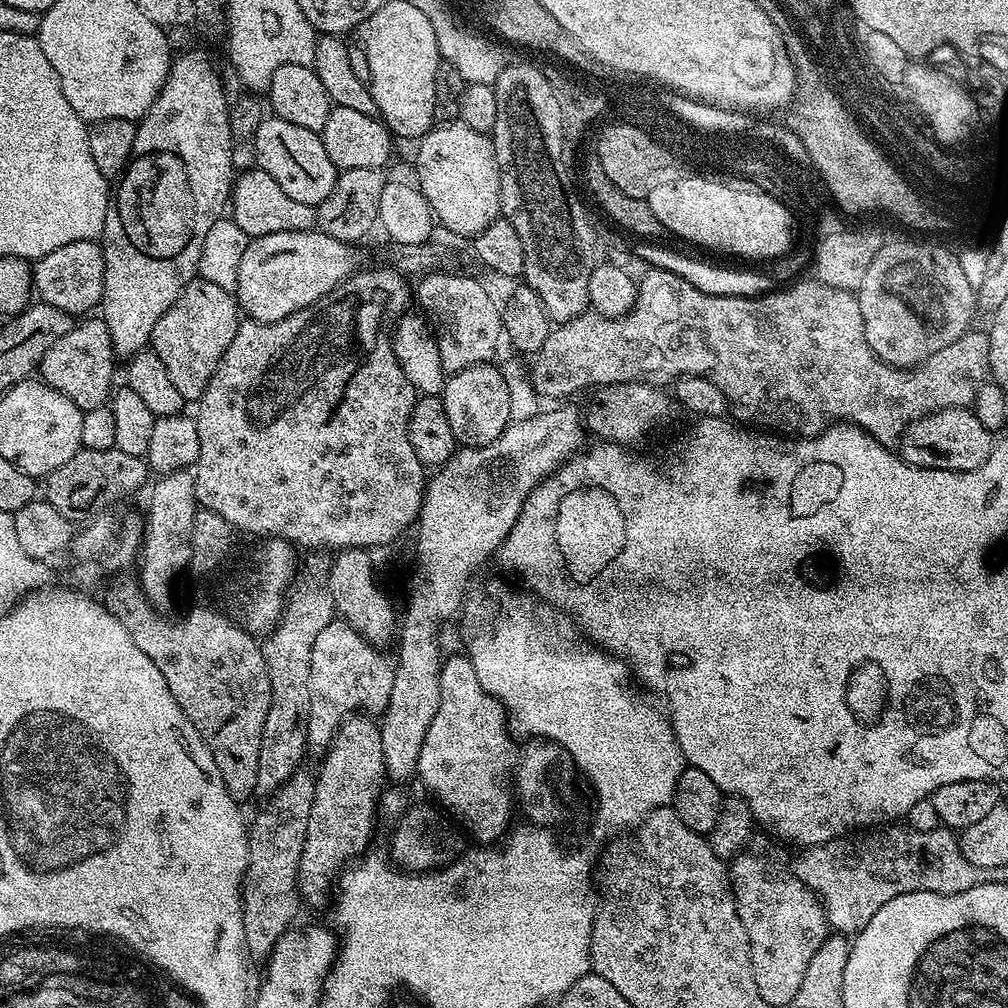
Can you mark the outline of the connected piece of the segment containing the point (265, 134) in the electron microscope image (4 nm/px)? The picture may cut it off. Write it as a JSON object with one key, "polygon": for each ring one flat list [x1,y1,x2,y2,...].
{"polygon":[[272,114,258,126,254,146,258,167,270,174,290,198,318,206,334,190,338,169,330,162,320,133,306,130,306,126,294,126,294,122,286,122]]}

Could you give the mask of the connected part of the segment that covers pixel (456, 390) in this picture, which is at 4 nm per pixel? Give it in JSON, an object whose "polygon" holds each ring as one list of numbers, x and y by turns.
{"polygon":[[494,364,476,365,453,373,444,383,441,400,459,445,477,448,498,438,511,423,507,375]]}

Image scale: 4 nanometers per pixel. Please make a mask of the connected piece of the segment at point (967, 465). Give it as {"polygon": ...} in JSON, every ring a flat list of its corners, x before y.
{"polygon":[[943,408,929,416,917,416,900,437,899,455,919,468,969,472,982,466,995,444,993,433,968,408]]}

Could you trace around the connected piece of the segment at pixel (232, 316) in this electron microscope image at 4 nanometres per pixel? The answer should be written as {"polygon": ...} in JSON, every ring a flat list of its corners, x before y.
{"polygon":[[201,278,187,284,170,310,158,318,158,326,154,326,152,331,150,348,158,354,158,358,162,358,170,374,170,382,174,382,184,401,199,401,222,354,226,354,226,346,234,342,241,319,242,313,235,295]]}

